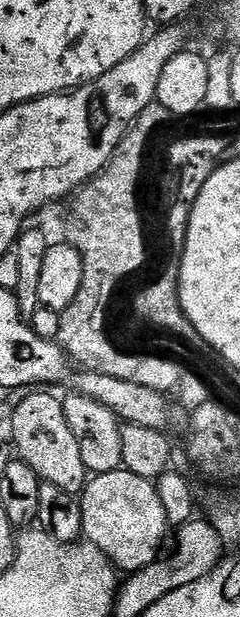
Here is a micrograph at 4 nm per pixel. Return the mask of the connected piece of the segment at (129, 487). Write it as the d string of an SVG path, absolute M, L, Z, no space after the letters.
M126 468L93 476L80 495L82 532L87 542L104 552L121 572L134 574L157 560L170 524L157 486Z

